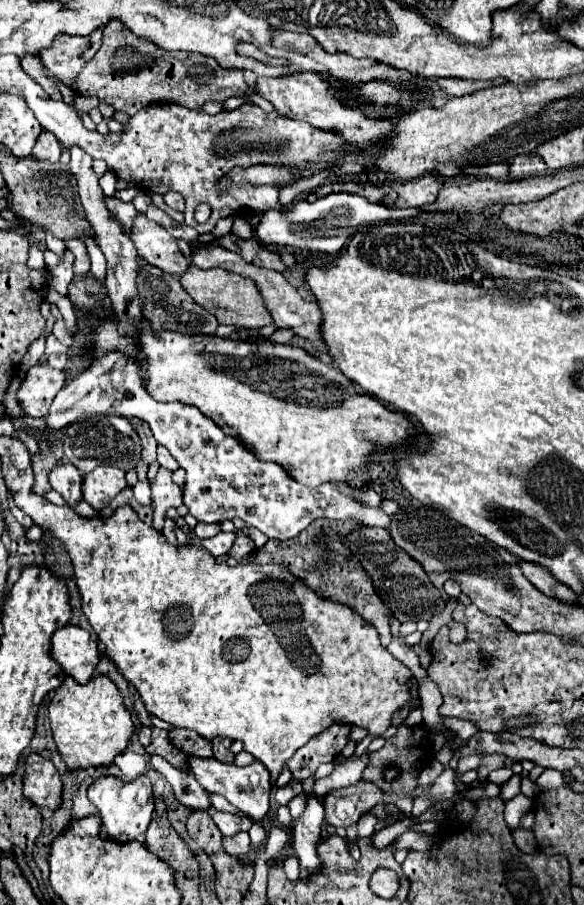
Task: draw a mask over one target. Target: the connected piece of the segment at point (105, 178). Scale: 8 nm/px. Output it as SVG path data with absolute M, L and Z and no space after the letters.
M106 171L102 177L100 177L100 187L102 187L102 191L104 191L104 195L108 195L108 197L112 197L114 195L114 191L116 191L116 173L112 173L112 171Z

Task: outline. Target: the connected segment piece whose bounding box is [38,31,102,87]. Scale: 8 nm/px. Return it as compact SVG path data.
M92 31L92 35L74 37L74 35L58 35L52 41L48 51L40 51L40 61L46 69L50 69L62 83L70 87L82 67L92 59L92 55L100 49L102 31Z

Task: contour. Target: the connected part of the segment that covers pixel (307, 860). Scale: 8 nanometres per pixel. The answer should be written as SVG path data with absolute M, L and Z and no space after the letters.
M312 777L302 783L304 791L308 793L308 799L306 799L304 813L296 819L296 825L294 825L294 845L292 845L292 849L294 849L294 855L300 863L300 879L308 879L312 873L320 871L320 867L322 867L320 857L316 853L316 845L320 843L320 837L322 837L324 807L310 793L312 783L314 783Z

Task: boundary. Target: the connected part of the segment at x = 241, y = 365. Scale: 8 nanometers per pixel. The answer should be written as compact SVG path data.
M112 317L100 319L100 323L90 331L90 337L94 343L92 357L104 355L102 351L124 351L126 355L132 355L140 367L144 389L148 395L152 395L152 399L164 403L180 401L196 407L200 413L216 421L224 433L240 439L242 445L256 453L260 461L280 463L288 475L306 487L338 481L366 487L364 469L370 463L368 453L372 449L400 445L416 435L402 413L386 409L378 399L366 393L358 393L350 379L344 377L334 363L324 365L300 347L246 343L222 339L216 335L180 335L172 331L154 331L146 319L140 323L140 335L136 339L128 339L128 335L116 333L116 323L112 323Z

